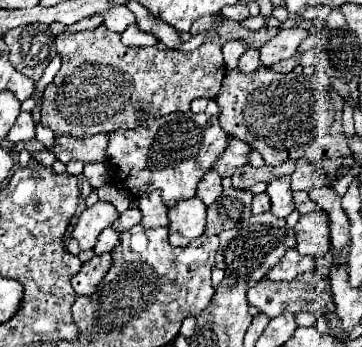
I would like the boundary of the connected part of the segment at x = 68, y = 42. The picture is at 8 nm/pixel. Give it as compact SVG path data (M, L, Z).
M224 18L222 26L216 26L214 20L208 22L208 30L216 30L216 38L204 42L194 52L178 52L178 50L158 50L156 46L148 48L132 48L120 42L120 36L106 26L98 26L94 30L84 32L64 32L56 36L56 50L62 54L62 68L56 74L54 82L44 90L42 118L40 124L48 126L56 136L74 136L88 138L98 132L118 130L120 126L138 126L142 114L162 116L170 112L188 112L190 102L196 98L216 98L220 92L220 84L224 78L224 60L222 60L222 44L232 38L242 38L248 47L260 50L268 40L278 34L278 28L260 28L250 32L242 28L238 22Z

